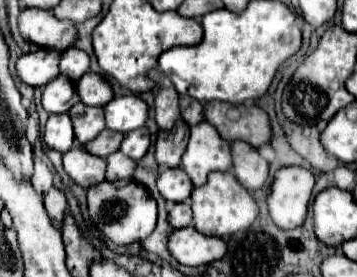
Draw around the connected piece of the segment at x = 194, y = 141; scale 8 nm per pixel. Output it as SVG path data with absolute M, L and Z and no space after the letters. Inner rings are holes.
M199 122L191 128L187 150L181 158L181 168L191 178L193 186L201 186L207 174L213 170L231 168L229 142L219 138L217 130L209 122Z

